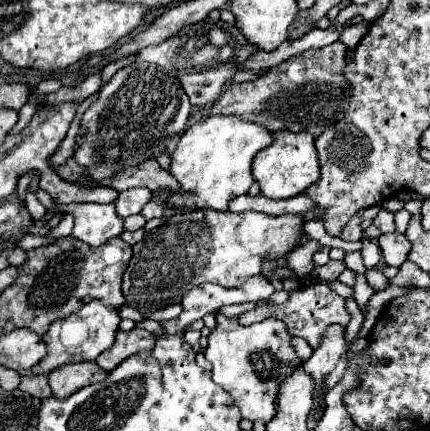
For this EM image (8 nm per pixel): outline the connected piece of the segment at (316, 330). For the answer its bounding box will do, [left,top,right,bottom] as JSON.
[237,280,351,350]

